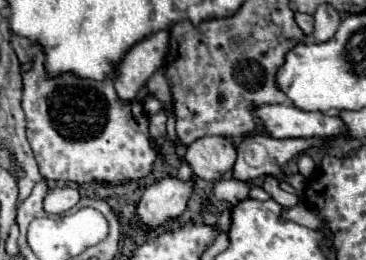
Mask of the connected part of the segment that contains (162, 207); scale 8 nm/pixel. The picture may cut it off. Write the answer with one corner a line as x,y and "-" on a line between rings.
168,176
152,184
146,188
136,206
134,222
148,230
156,230
160,224
178,218
186,210
190,194
192,194
192,180
182,182
178,178

